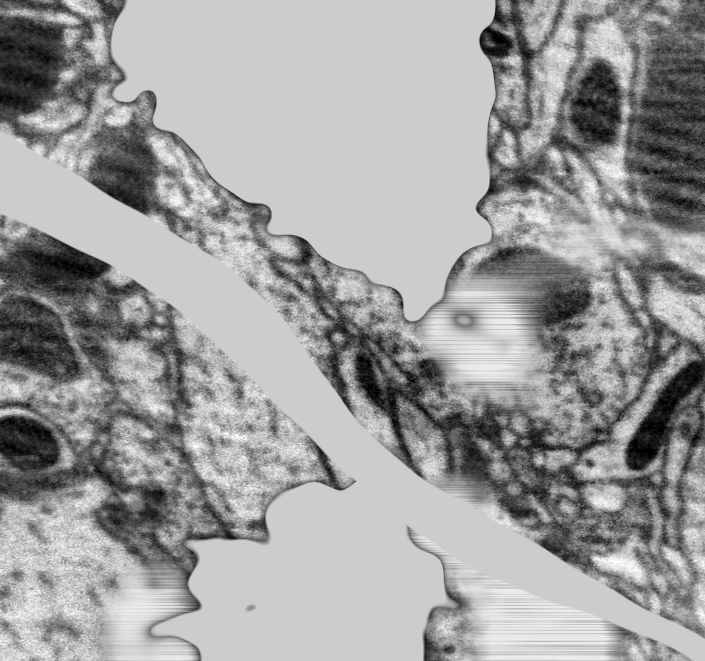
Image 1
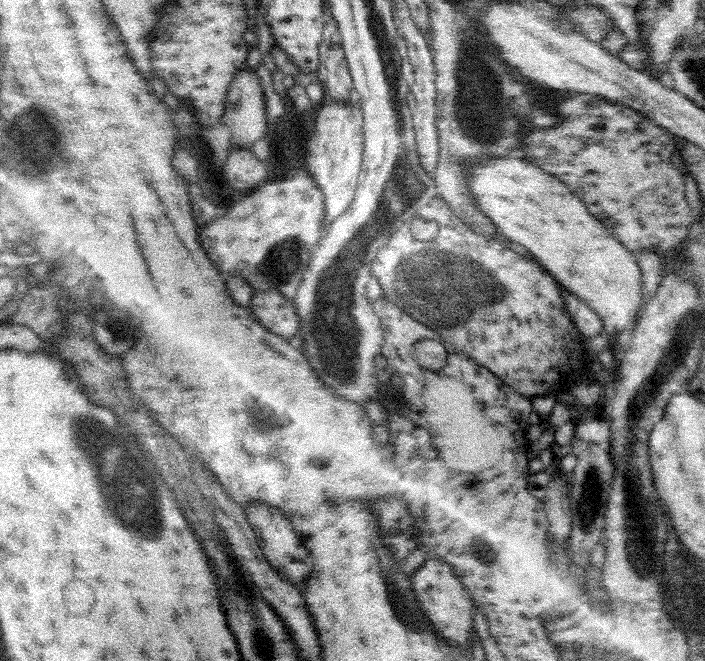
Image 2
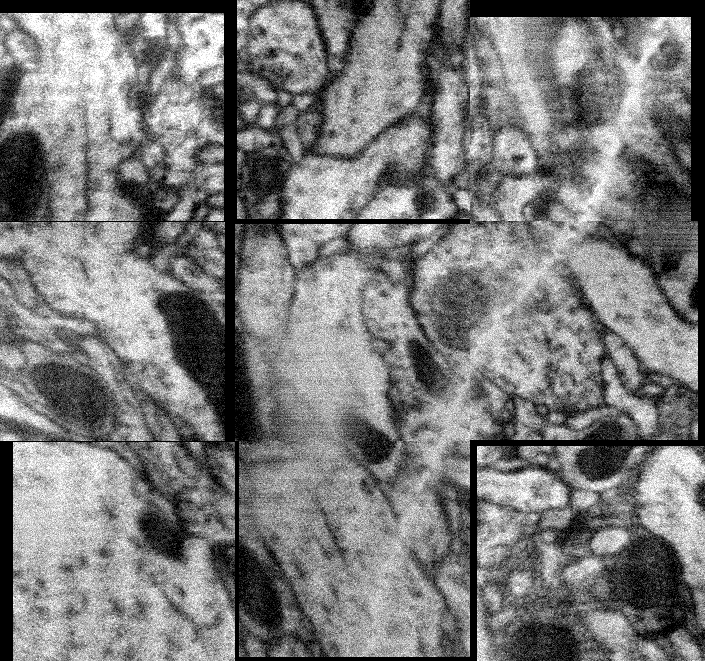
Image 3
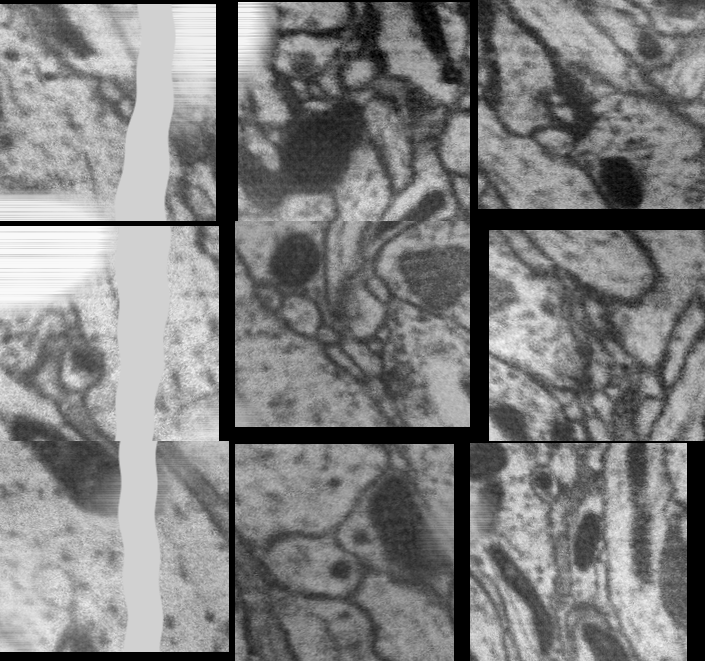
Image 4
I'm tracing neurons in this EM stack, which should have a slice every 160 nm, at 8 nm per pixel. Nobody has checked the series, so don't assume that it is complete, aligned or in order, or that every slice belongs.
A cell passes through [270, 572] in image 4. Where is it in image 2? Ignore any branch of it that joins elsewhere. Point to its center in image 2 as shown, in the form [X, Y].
[279, 547]

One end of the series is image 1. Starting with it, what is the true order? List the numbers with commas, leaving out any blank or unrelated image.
1, 3, 2, 4

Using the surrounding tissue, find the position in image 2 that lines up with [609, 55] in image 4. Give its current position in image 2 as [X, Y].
[571, 48]

